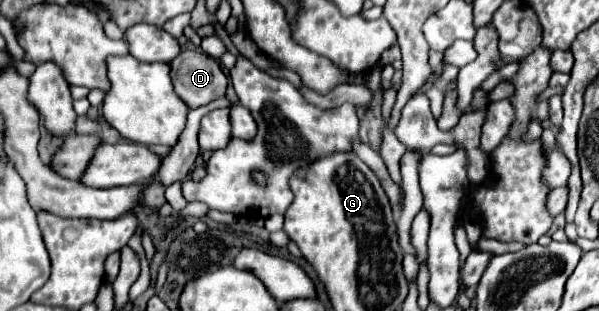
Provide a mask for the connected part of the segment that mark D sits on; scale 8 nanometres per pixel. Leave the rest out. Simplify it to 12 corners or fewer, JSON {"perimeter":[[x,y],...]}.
{"perimeter":[[203,51],[171,61],[175,93],[191,109],[225,97],[227,75]]}

